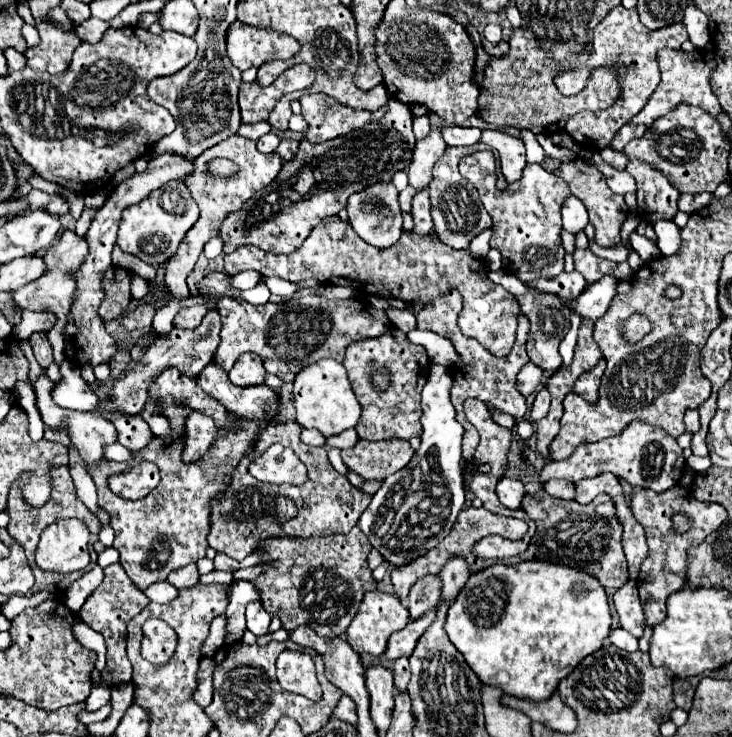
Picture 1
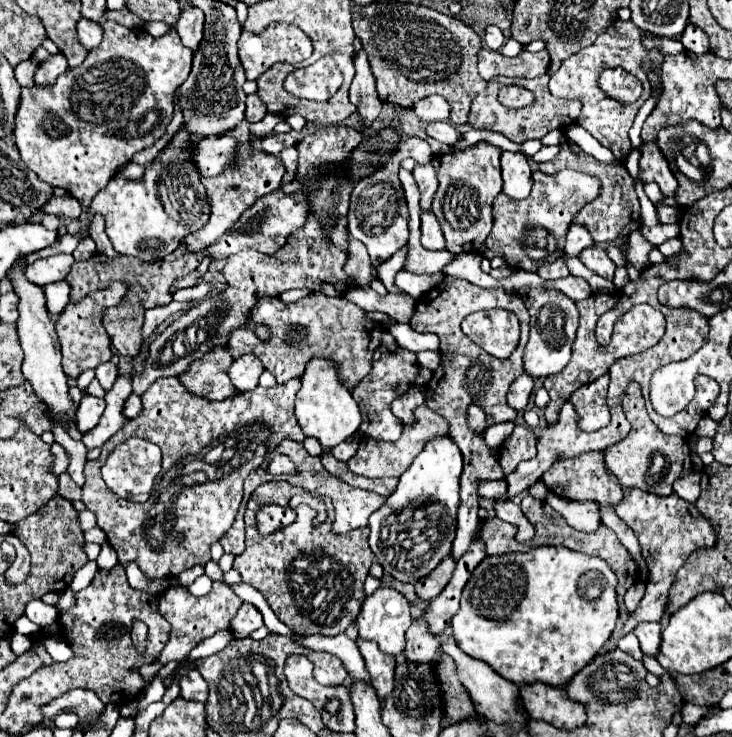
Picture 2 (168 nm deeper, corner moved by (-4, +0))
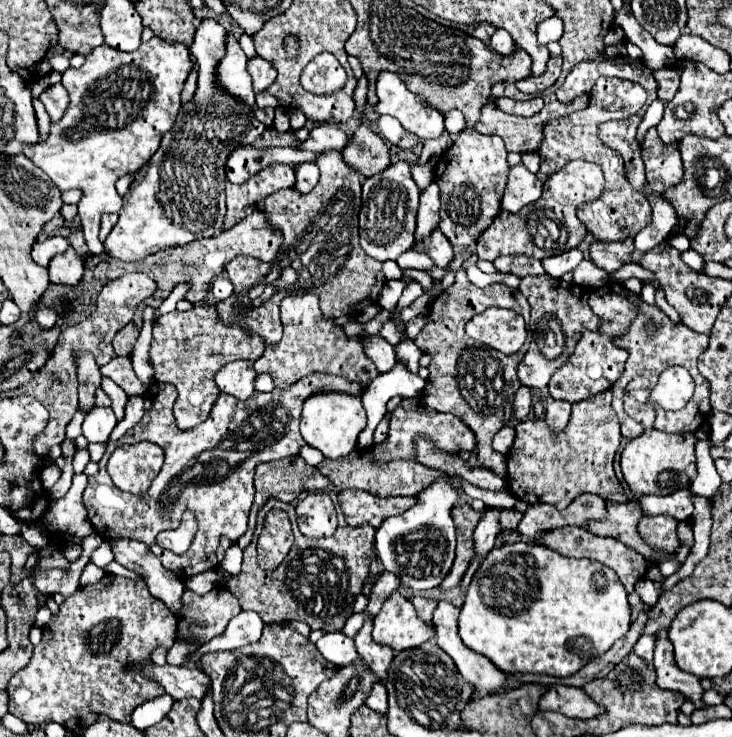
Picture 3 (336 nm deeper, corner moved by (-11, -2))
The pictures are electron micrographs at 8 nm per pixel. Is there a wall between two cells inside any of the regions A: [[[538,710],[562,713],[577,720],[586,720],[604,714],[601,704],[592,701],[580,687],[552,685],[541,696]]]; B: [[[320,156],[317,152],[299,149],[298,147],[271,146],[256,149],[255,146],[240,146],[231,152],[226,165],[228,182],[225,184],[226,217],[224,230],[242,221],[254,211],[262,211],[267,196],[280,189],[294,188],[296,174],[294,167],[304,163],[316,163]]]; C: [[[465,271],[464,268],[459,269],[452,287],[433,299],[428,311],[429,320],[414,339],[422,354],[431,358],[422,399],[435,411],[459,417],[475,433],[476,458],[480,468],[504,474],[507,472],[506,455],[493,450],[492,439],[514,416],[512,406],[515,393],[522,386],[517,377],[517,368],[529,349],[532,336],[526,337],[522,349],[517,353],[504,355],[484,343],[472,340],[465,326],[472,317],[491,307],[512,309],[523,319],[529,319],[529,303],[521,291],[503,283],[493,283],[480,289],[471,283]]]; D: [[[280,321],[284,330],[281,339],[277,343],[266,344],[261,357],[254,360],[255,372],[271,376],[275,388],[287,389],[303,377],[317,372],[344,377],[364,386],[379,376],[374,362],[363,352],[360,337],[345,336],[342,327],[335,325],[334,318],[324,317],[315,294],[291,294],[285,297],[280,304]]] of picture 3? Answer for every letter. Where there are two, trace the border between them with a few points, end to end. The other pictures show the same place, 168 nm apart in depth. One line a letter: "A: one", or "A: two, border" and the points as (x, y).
A: one
B: two, border (293, 167), (286, 163), (274, 162), (261, 168), (240, 184), (228, 182)
C: one
D: one

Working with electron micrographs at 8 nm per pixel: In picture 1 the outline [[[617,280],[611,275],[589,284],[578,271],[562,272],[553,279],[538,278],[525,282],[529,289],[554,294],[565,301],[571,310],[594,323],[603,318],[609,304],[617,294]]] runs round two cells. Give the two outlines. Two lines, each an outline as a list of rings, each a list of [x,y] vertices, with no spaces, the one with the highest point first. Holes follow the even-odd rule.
[[[575,270],[570,273],[562,272],[553,279],[538,278],[525,282],[529,289],[554,294],[561,300],[568,302],[569,305],[571,302],[575,302],[575,299],[579,298],[584,290],[587,290],[588,284],[589,282],[586,282],[583,275]]]
[[[611,275],[604,276],[600,281],[588,284],[587,290],[575,299],[575,302],[565,302],[570,306],[571,310],[578,313],[584,319],[590,319],[594,323],[598,319],[603,318],[605,311],[608,311],[609,304],[617,294],[617,280],[614,280]]]

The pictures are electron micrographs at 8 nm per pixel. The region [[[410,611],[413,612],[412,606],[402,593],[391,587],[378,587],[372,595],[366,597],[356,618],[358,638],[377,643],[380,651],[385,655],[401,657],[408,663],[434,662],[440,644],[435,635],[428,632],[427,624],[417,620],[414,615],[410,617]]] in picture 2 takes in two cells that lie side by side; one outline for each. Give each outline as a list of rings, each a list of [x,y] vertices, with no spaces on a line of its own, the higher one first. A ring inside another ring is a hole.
[[[378,587],[366,597],[356,618],[358,638],[377,643],[385,655],[400,658],[405,646],[405,633],[415,619],[414,615],[410,617],[410,611],[413,612],[412,606],[402,593],[391,587]]]
[[[415,618],[405,633],[405,646],[401,658],[413,664],[434,662],[439,647],[435,635],[428,632],[427,624]]]

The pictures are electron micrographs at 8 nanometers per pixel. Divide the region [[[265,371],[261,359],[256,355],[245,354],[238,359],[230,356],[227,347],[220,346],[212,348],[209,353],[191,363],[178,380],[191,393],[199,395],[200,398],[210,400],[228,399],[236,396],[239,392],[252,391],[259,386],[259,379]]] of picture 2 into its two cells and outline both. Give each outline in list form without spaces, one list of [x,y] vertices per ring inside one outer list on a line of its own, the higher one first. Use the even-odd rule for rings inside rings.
[[[227,347],[212,348],[209,353],[191,363],[178,380],[191,393],[210,400],[228,399],[239,394],[228,378],[228,368],[234,358]]]
[[[245,354],[232,362],[228,368],[228,378],[237,392],[252,391],[259,386],[259,379],[265,371],[261,359],[256,355]]]

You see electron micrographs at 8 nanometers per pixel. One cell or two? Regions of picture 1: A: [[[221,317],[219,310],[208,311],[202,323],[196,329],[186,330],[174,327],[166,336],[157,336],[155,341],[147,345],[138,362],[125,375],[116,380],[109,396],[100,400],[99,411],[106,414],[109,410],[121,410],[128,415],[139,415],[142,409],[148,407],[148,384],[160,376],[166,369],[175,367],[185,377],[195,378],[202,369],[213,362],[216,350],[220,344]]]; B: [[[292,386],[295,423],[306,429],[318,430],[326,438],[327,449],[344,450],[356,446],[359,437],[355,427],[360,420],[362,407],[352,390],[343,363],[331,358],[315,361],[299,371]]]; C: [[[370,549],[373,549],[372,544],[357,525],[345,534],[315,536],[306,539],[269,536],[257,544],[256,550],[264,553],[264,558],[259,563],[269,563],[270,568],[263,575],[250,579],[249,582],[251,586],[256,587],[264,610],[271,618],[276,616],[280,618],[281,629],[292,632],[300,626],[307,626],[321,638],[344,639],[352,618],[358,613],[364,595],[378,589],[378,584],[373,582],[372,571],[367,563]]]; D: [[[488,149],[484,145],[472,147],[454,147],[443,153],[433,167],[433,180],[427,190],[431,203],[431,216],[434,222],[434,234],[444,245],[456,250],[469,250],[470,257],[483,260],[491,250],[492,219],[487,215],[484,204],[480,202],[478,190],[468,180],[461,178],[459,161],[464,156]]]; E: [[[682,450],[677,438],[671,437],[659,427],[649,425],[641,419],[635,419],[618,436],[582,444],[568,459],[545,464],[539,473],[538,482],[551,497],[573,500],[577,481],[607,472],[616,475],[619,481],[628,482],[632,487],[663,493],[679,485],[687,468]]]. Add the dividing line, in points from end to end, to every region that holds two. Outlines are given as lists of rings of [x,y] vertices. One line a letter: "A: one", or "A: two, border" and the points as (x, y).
A: one
B: two, border (354, 428), (350, 427), (326, 438)
C: one
D: two, border (490, 228), (482, 230), (469, 243), (469, 249)
E: two, border (574, 483), (569, 480), (551, 478), (543, 486)

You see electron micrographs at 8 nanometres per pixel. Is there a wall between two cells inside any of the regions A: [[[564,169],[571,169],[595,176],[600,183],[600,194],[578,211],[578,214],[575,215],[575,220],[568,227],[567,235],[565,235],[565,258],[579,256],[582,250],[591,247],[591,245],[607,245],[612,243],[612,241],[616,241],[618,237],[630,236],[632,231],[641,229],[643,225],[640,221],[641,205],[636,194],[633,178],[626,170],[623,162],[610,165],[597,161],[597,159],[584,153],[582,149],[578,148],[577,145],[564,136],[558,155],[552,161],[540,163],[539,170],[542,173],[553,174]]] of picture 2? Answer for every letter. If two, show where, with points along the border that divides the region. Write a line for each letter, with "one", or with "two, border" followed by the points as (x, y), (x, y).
A: two, border (575, 220), (587, 228), (595, 243)

